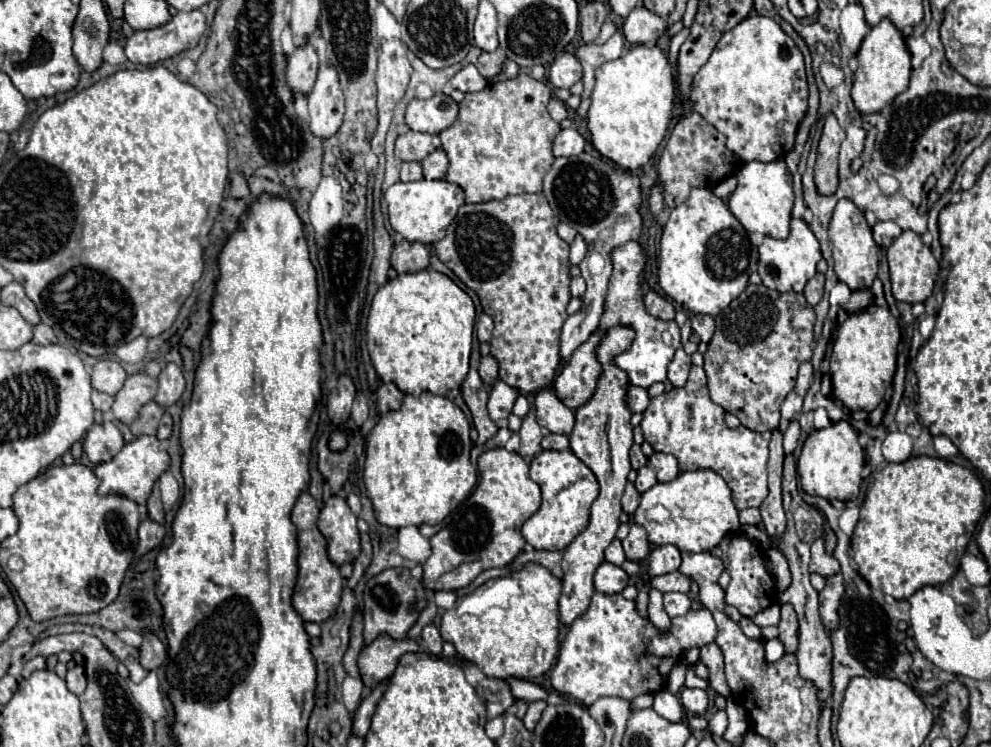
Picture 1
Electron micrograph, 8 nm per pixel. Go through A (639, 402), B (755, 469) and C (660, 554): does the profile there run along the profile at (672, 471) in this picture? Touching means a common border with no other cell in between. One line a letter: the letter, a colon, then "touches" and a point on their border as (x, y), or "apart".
A: apart
B: touches (673, 455)
C: apart

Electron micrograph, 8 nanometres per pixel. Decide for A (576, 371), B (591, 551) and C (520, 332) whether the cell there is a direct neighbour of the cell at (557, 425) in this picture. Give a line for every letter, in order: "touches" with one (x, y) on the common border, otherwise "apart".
A: touches (561, 400)
B: touches (574, 423)
C: touches (541, 388)

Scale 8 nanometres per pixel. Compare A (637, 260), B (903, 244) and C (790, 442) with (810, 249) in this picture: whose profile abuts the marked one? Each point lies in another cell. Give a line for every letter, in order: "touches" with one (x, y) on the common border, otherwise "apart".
A: apart
B: apart
C: apart

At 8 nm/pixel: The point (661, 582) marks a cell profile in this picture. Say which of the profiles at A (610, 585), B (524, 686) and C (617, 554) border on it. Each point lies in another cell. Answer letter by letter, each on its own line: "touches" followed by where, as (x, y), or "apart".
A: apart
B: apart
C: apart

